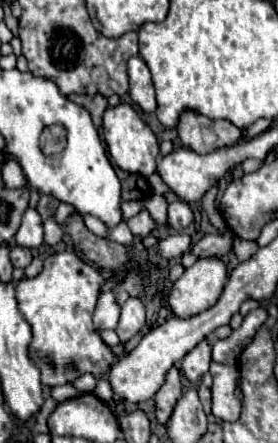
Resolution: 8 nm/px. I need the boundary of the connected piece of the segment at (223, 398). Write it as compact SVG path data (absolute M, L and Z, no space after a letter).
M211 363L213 415L221 421L237 421L241 413L241 387L237 367Z

